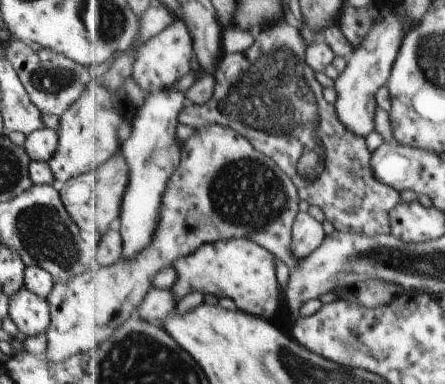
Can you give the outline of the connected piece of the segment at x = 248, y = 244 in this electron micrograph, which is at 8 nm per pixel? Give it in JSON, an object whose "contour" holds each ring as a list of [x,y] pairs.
{"contour":[[[231,238],[204,244],[186,256],[181,256],[173,265],[177,270],[177,283],[172,287],[177,303],[193,292],[215,297],[227,297],[243,311],[271,319],[277,309],[284,305],[283,289],[277,281],[273,252],[249,238]]]}

